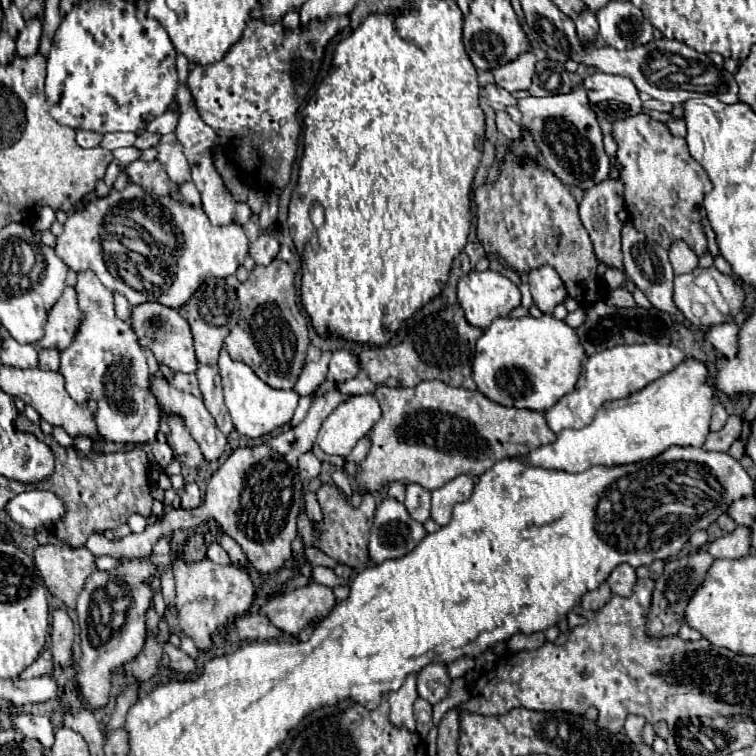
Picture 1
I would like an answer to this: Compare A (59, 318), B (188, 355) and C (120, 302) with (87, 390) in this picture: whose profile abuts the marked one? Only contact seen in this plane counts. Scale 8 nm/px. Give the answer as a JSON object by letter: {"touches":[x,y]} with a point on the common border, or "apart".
{"A":{"touches":[81,320]},"B":{"touches":[135,336]},"C":{"touches":[114,311]}}

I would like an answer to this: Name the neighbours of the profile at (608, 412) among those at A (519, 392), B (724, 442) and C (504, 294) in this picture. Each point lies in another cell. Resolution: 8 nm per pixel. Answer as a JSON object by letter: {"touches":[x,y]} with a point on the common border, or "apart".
{"A":"apart","B":{"touches":[705,438]},"C":"apart"}

